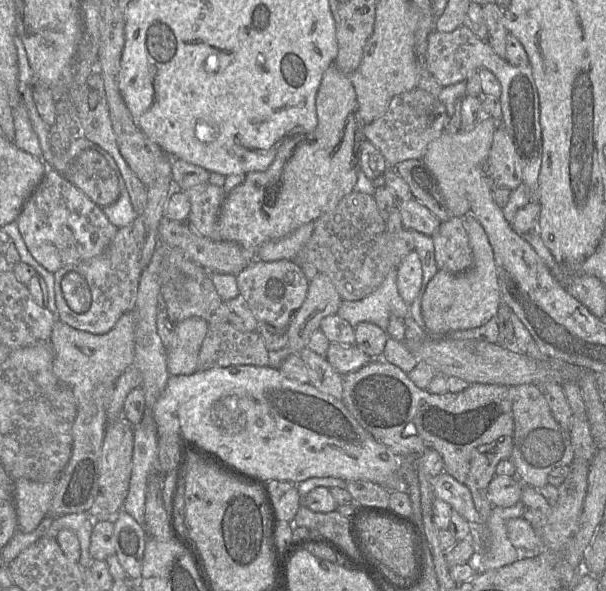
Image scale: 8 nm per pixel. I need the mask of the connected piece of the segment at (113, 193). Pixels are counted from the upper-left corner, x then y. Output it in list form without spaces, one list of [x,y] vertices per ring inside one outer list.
[[[86,149],[71,159],[63,171],[58,171],[100,207],[113,204],[119,197],[119,175],[100,149]]]

